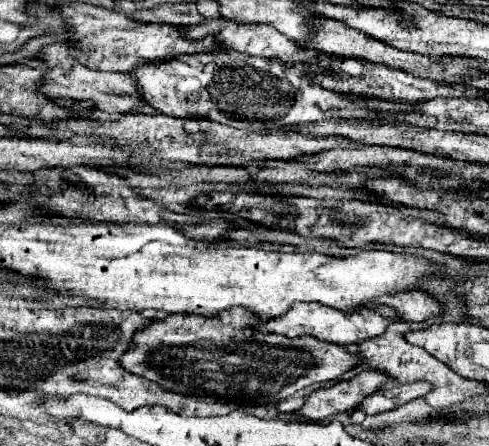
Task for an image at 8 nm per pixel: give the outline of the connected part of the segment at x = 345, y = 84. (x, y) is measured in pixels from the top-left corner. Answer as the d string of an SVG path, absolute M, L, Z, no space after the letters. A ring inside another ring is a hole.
M372 64L364 68L360 76L348 76L344 72L334 74L332 90L344 94L362 94L362 96L384 96L394 100L408 100L412 104L432 100L438 96L436 90L418 90L410 84L410 76L402 70L392 70L384 64Z

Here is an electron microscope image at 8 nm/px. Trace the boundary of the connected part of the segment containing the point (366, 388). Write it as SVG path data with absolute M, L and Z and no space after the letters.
M364 370L352 380L338 382L330 388L320 388L306 398L300 412L312 420L334 416L340 412L350 412L360 406L360 402L382 390L388 384L388 376L380 370Z

